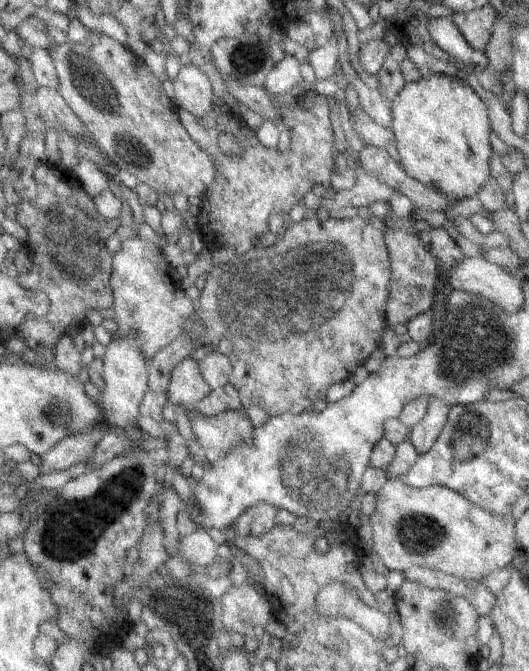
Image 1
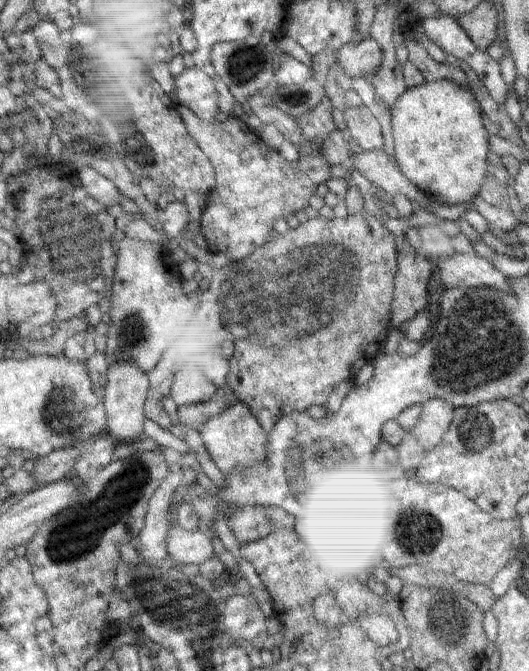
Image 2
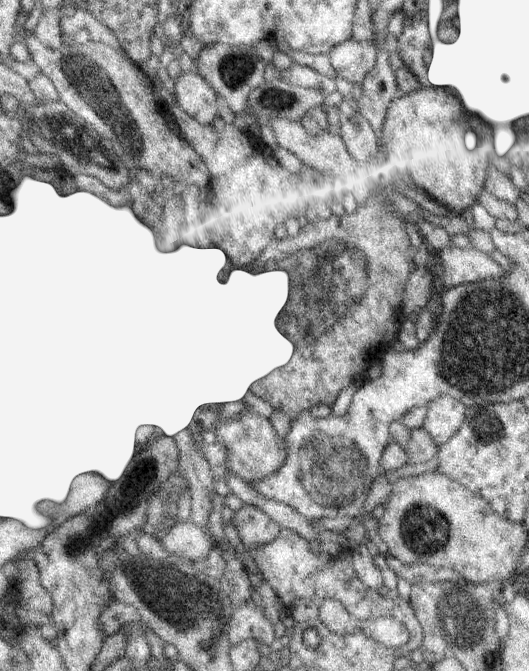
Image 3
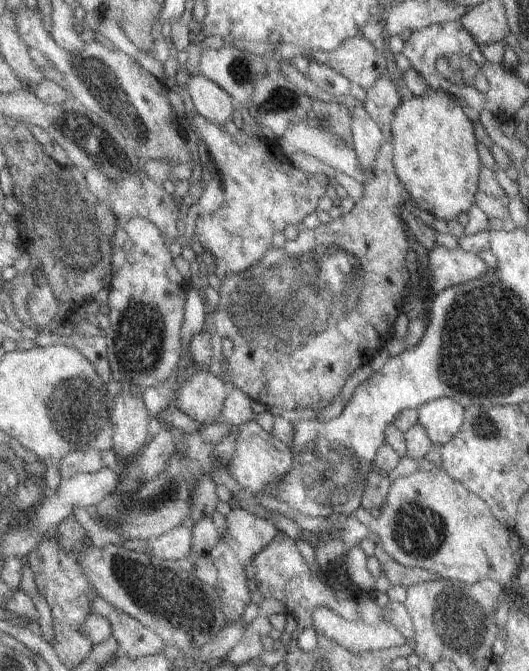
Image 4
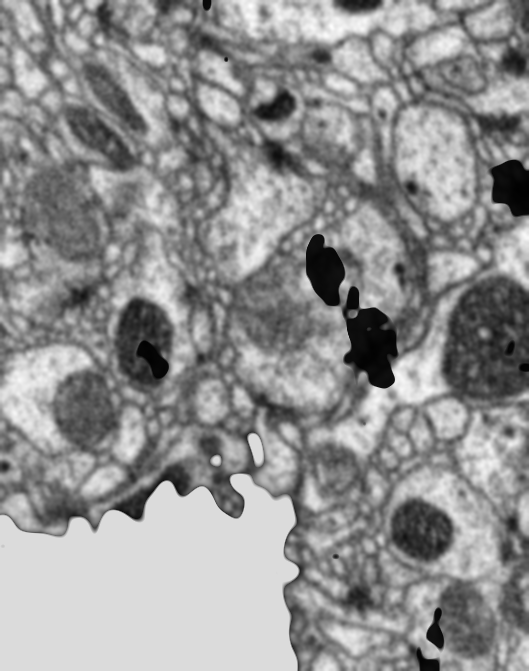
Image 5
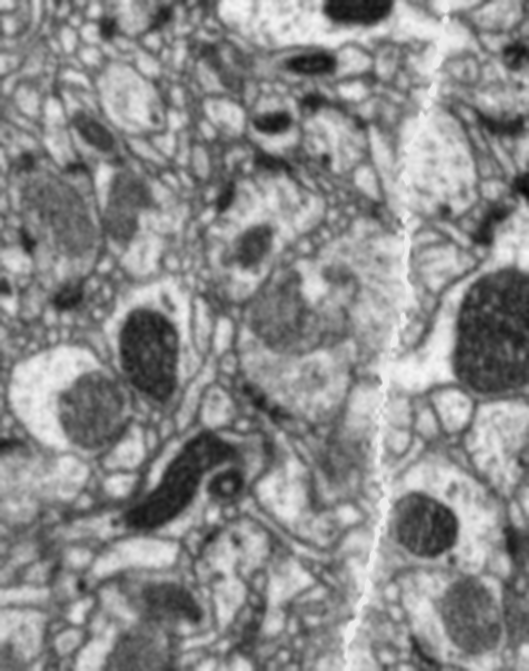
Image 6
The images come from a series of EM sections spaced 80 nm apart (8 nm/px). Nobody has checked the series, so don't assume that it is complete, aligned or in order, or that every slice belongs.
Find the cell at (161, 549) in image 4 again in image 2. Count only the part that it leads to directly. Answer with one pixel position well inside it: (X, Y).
(187, 547)

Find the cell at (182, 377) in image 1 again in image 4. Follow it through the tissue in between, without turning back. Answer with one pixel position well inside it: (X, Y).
(202, 396)

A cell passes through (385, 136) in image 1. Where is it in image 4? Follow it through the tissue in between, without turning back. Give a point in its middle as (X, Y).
(366, 140)

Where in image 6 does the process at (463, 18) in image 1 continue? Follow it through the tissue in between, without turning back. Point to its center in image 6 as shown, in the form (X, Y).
(506, 9)

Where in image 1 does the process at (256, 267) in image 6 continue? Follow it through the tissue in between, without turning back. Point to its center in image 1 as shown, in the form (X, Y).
(249, 189)

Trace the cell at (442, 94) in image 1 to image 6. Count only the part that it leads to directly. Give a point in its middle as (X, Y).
(433, 160)

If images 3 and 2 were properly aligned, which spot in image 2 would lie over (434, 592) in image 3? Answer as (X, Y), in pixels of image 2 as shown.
(427, 594)

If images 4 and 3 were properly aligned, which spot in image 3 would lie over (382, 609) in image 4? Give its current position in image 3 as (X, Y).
(389, 607)

